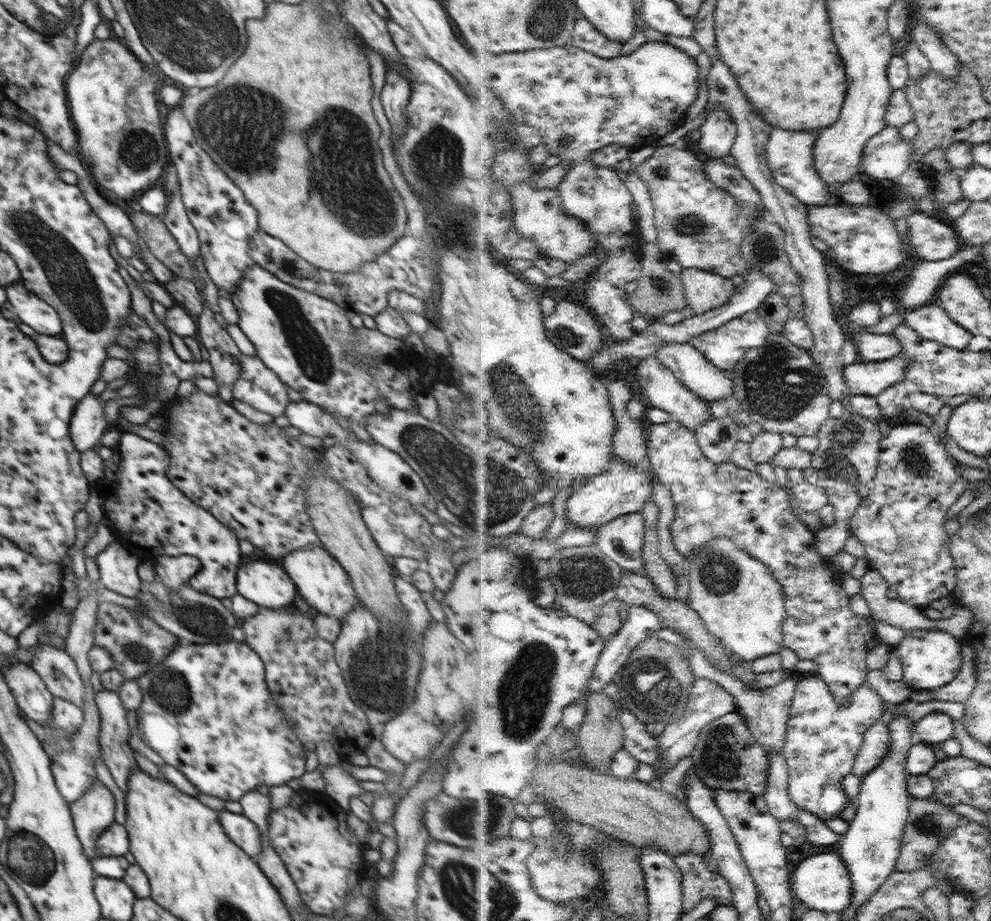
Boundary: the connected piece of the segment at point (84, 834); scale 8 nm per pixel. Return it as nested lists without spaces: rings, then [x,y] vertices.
[[[99,780],[96,781],[86,793],[78,798],[78,800],[69,803],[76,836],[90,862],[100,857],[97,850],[95,850],[96,844],[94,842],[96,842],[101,834],[114,822],[114,810],[116,810],[114,805],[114,795],[112,795],[112,792]]]

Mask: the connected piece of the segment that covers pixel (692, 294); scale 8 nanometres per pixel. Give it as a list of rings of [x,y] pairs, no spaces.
[[[684,268],[680,275],[687,287],[687,297],[691,303],[689,312],[693,316],[730,302],[737,289],[732,278],[712,271]]]

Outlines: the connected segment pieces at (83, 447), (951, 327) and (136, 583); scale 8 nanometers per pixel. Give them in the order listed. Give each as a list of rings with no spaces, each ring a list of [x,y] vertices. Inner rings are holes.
[[[88,393],[75,406],[69,422],[70,436],[79,453],[100,446],[100,438],[106,432],[109,423],[104,415],[105,402],[100,395]]]
[[[935,302],[922,305],[918,310],[909,311],[903,321],[915,328],[927,340],[944,343],[946,346],[964,350],[973,334],[966,327],[952,319],[944,307]]]
[[[110,542],[96,556],[99,583],[126,597],[136,597],[140,593],[141,579],[138,576],[138,558],[120,542]]]

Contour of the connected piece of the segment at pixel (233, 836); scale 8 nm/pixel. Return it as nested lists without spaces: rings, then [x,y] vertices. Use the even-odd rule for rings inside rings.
[[[226,809],[217,813],[228,838],[257,862],[257,856],[261,853],[262,839],[256,824],[244,814],[232,813]]]

